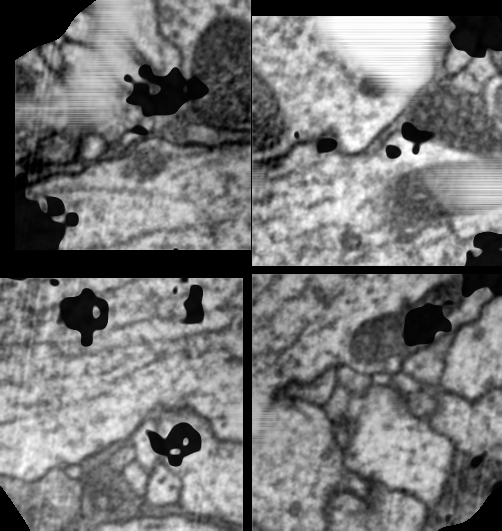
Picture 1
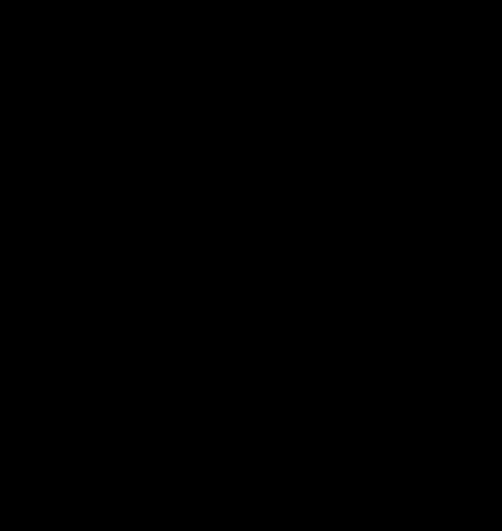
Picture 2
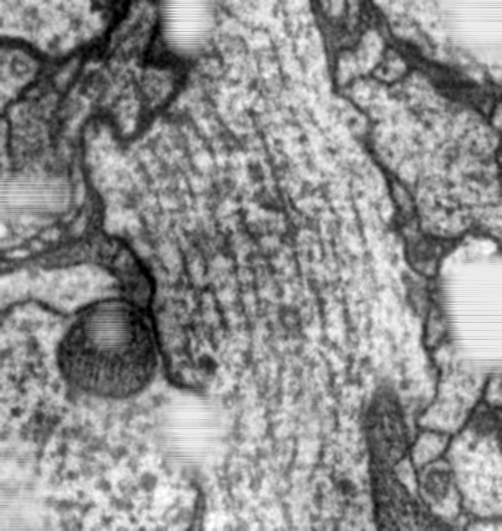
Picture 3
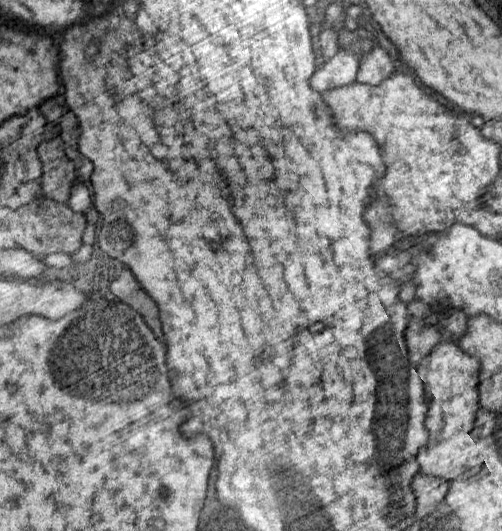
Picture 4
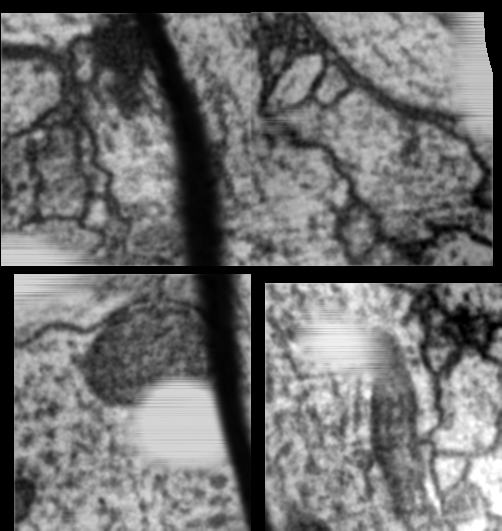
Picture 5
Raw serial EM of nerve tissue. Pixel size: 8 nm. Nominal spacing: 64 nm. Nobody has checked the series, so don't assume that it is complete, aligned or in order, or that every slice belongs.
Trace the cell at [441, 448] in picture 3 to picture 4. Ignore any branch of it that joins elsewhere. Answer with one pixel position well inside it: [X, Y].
[430, 492]

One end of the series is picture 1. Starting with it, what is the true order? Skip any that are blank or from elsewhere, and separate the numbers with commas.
1, 4, 5, 3

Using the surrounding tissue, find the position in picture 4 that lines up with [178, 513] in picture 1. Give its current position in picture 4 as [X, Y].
[401, 65]

